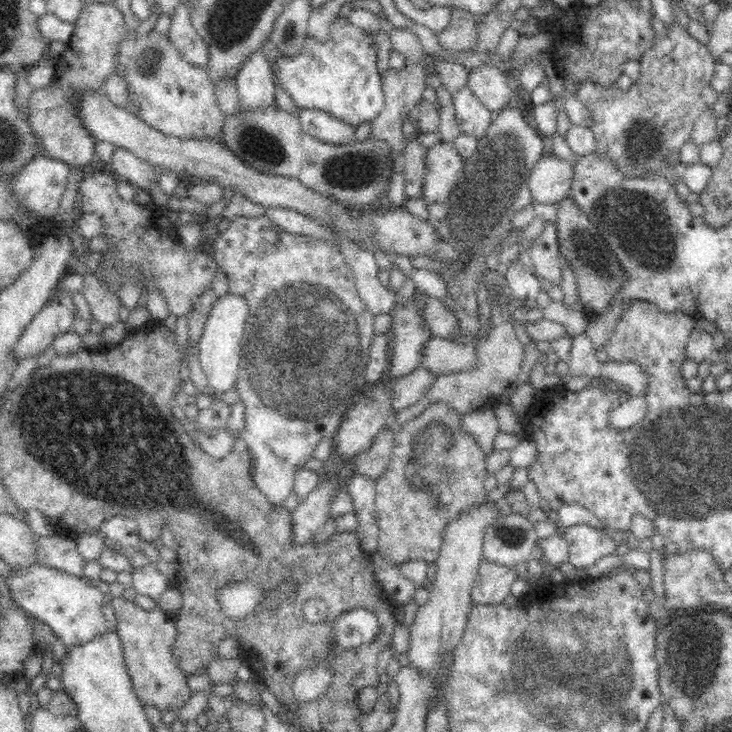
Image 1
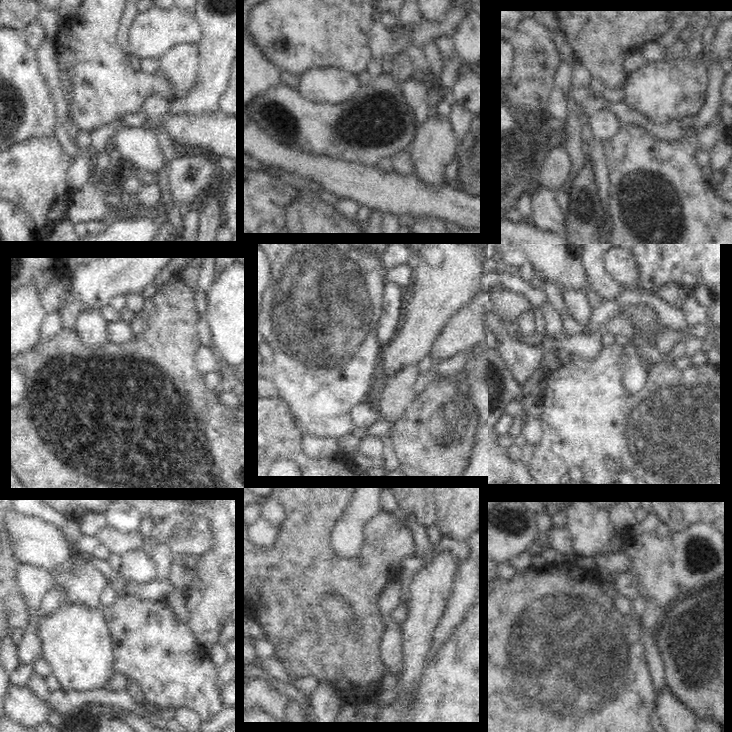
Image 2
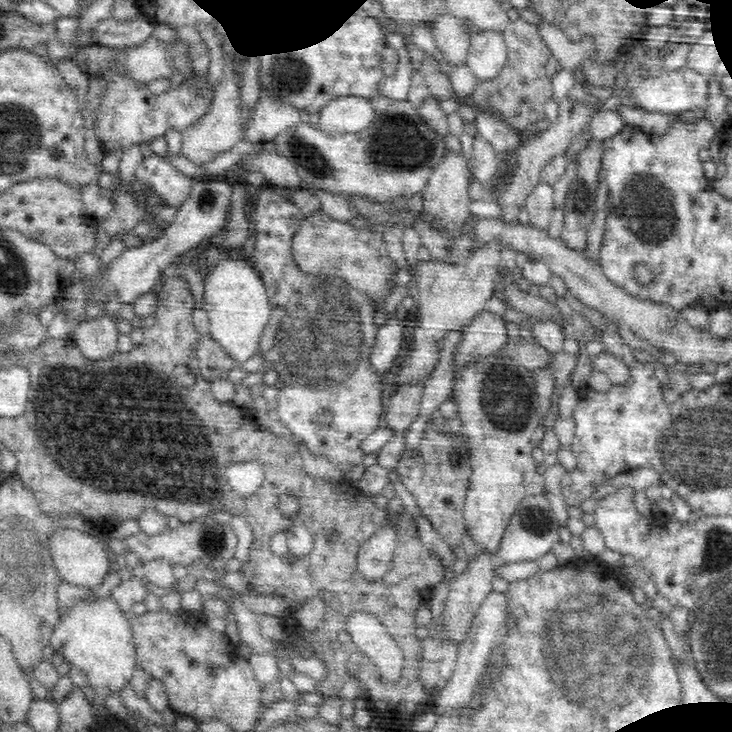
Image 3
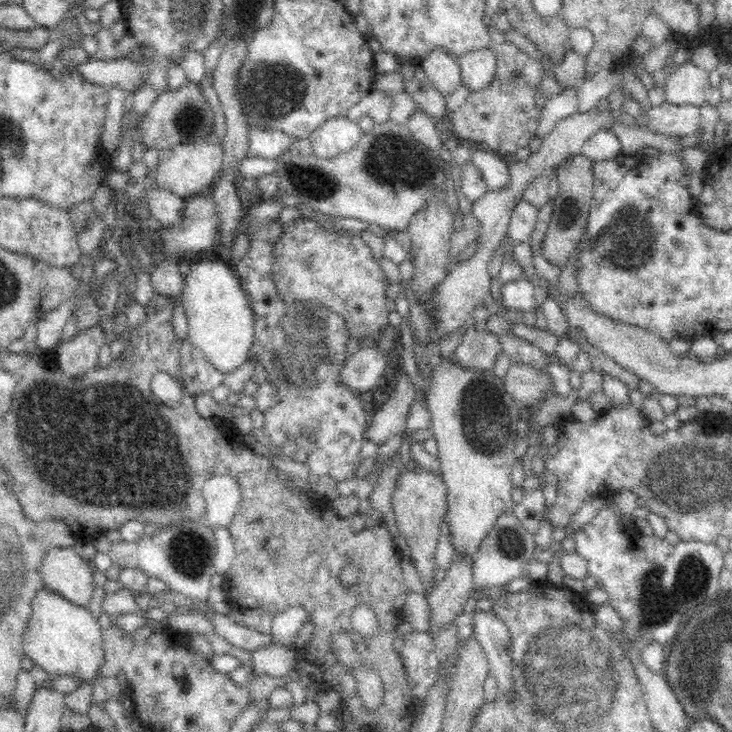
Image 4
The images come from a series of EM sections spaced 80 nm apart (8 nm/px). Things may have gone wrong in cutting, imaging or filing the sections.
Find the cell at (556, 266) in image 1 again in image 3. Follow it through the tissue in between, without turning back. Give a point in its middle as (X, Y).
(540, 205)

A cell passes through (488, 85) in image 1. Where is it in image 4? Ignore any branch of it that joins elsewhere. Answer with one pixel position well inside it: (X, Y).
(477, 68)

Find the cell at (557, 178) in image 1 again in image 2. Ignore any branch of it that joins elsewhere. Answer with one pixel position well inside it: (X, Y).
(554, 174)

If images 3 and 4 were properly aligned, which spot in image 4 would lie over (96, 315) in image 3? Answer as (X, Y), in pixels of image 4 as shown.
(79, 325)

